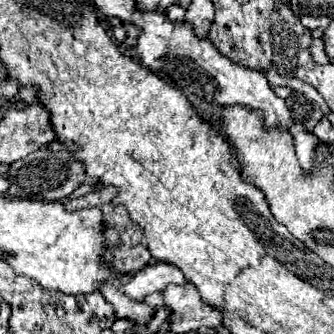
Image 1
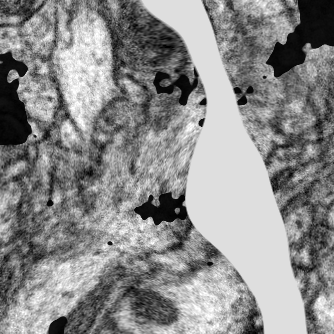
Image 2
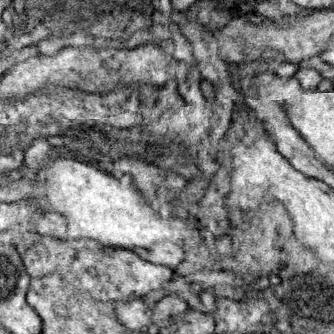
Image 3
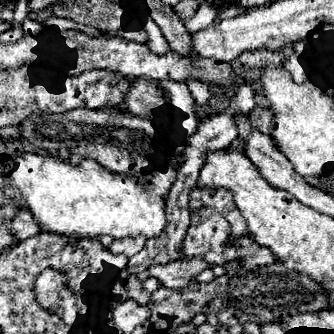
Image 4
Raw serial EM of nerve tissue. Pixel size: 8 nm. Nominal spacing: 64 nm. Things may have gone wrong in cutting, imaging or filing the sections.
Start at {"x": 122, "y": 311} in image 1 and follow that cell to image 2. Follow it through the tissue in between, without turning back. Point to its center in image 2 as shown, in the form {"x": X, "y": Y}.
{"x": 44, "y": 162}

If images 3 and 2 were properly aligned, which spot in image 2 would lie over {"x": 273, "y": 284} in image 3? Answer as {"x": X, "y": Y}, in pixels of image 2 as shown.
{"x": 24, "y": 248}

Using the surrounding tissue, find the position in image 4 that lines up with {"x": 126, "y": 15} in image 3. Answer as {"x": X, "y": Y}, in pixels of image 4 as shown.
{"x": 104, "y": 5}

